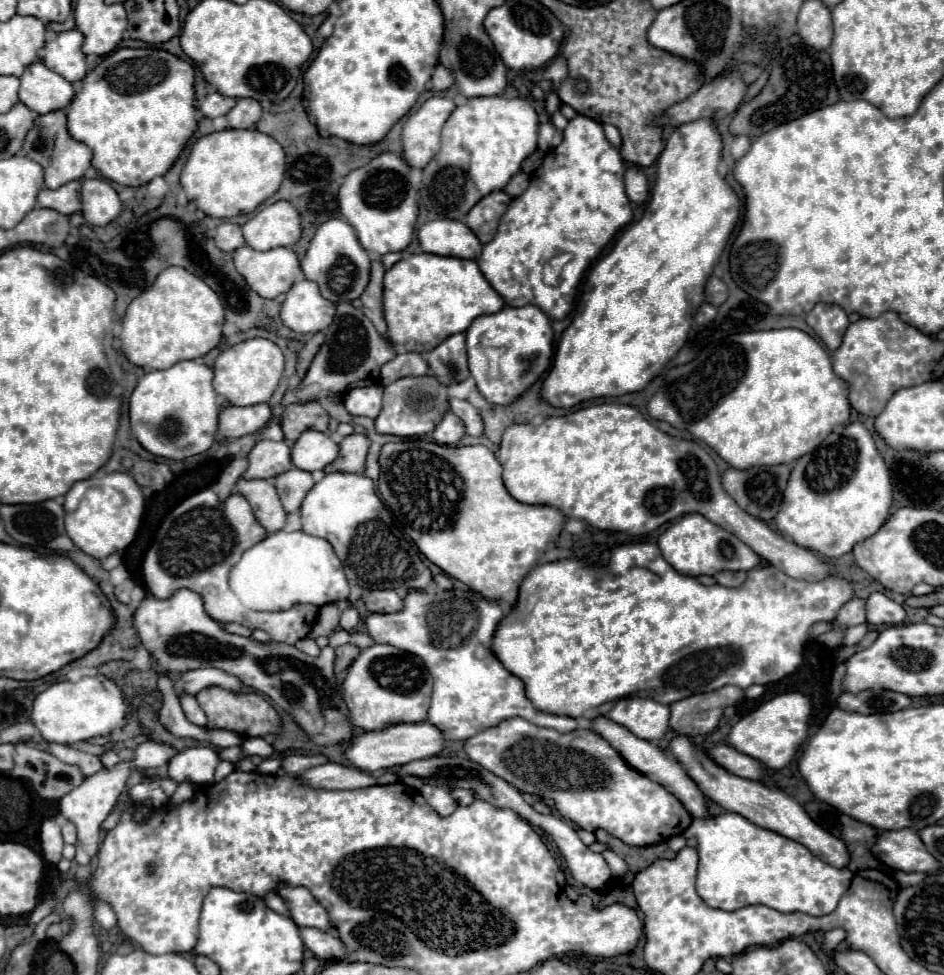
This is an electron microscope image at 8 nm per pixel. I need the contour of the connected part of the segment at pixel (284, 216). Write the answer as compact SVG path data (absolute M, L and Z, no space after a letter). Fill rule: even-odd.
M279 200L265 206L241 226L245 244L253 250L273 250L293 246L301 236L299 212L291 202Z

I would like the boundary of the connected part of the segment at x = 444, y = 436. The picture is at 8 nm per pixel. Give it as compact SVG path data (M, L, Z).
M447 412L441 422L437 424L435 432L433 432L433 440L437 444L447 444L447 446L455 446L459 442L459 438L465 434L465 426L461 422L461 418L457 418L453 412Z

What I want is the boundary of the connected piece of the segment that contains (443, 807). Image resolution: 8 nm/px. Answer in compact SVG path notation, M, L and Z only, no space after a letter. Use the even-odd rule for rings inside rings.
M425 784L421 788L421 796L425 798L425 802L439 814L439 816L449 816L457 810L457 802L453 800L451 792L445 790L445 788L439 788L439 786L431 786L431 784Z

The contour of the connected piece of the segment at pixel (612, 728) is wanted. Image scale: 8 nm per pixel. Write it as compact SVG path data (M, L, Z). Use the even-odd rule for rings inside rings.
M605 716L593 720L593 732L601 734L635 770L641 770L641 774L645 774L647 778L653 778L653 782L661 782L661 786L665 786L671 794L675 794L693 818L707 818L709 816L709 806L707 806L705 794L701 794L701 788L697 786L697 782L693 782L693 778L689 778L689 774L685 774L685 768L681 768L681 764L673 756L669 756L665 750L661 750L659 746L655 746L647 740L635 738L627 728L615 724L613 720L609 720Z

